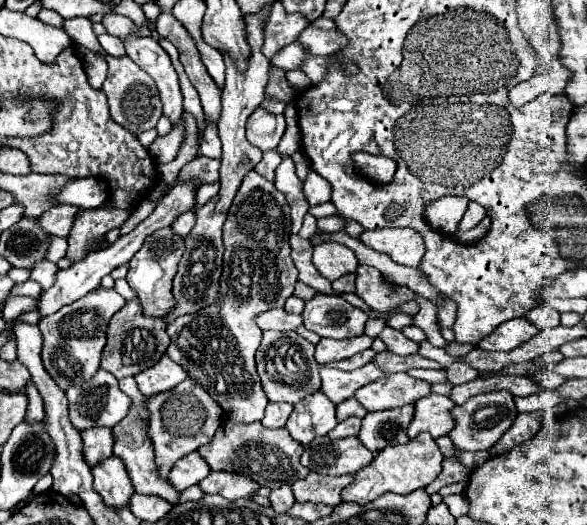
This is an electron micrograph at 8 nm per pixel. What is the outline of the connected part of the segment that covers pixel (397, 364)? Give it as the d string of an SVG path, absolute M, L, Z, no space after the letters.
M380 353L376 359L374 359L382 369L384 373L398 373L398 371L410 371L414 367L424 367L424 369L440 369L440 365L436 361L430 361L422 355L408 355L408 357L400 357L400 355L394 355L394 353Z

